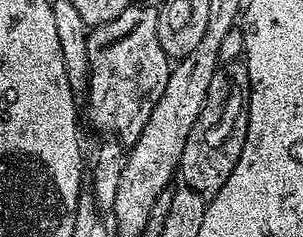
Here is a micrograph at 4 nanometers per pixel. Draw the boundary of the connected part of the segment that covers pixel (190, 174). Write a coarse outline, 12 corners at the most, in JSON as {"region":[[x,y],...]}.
{"region":[[247,64],[209,82],[178,167],[210,201],[229,181],[247,136]]}

